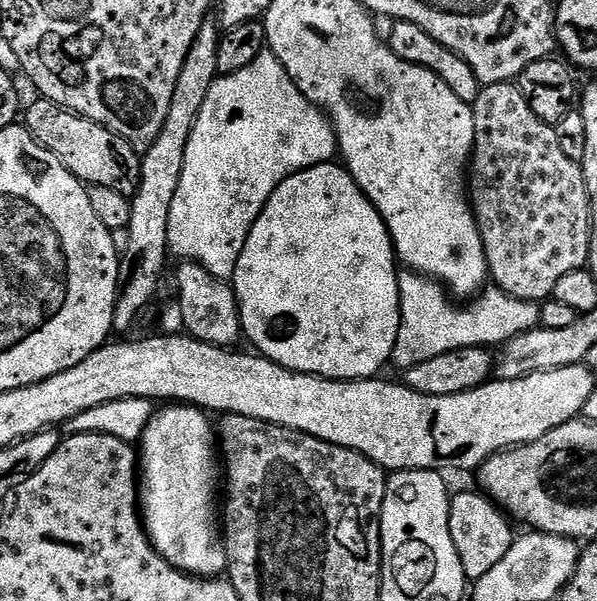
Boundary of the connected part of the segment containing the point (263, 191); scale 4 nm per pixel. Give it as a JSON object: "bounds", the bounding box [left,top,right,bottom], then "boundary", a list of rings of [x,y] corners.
{"bounds":[168,51,338,279],"boundary":[[[263,51],[244,67],[235,73],[223,73],[212,83],[208,91],[208,99],[204,99],[204,107],[200,107],[200,115],[196,119],[196,127],[192,127],[192,135],[188,139],[188,151],[184,151],[184,171],[180,175],[180,187],[176,187],[176,195],[172,199],[172,211],[168,215],[168,239],[170,249],[179,253],[179,258],[197,261],[203,265],[212,275],[223,279],[233,278],[236,271],[236,263],[240,259],[240,251],[244,251],[244,243],[264,207],[268,203],[270,196],[284,183],[284,179],[291,177],[293,173],[299,173],[301,169],[307,169],[313,165],[325,165],[335,160],[338,153],[338,140],[334,134],[334,126],[330,124],[330,118],[313,105],[302,92],[298,85],[288,75],[288,71],[276,59],[276,55],[269,51]]]}

